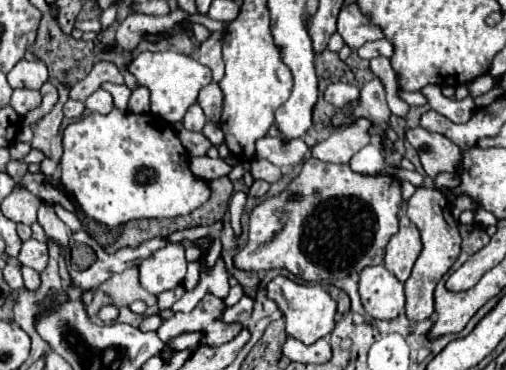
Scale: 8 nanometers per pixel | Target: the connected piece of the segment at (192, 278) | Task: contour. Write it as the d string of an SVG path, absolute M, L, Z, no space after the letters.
M192 262L192 264L188 264L188 274L186 274L182 284L186 290L192 290L198 284L198 280L200 280L200 264Z

